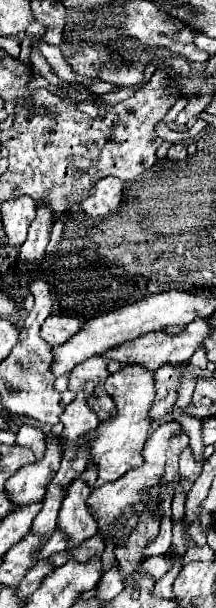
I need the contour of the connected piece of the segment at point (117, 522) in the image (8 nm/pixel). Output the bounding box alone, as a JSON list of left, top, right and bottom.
[86,421,180,547]

